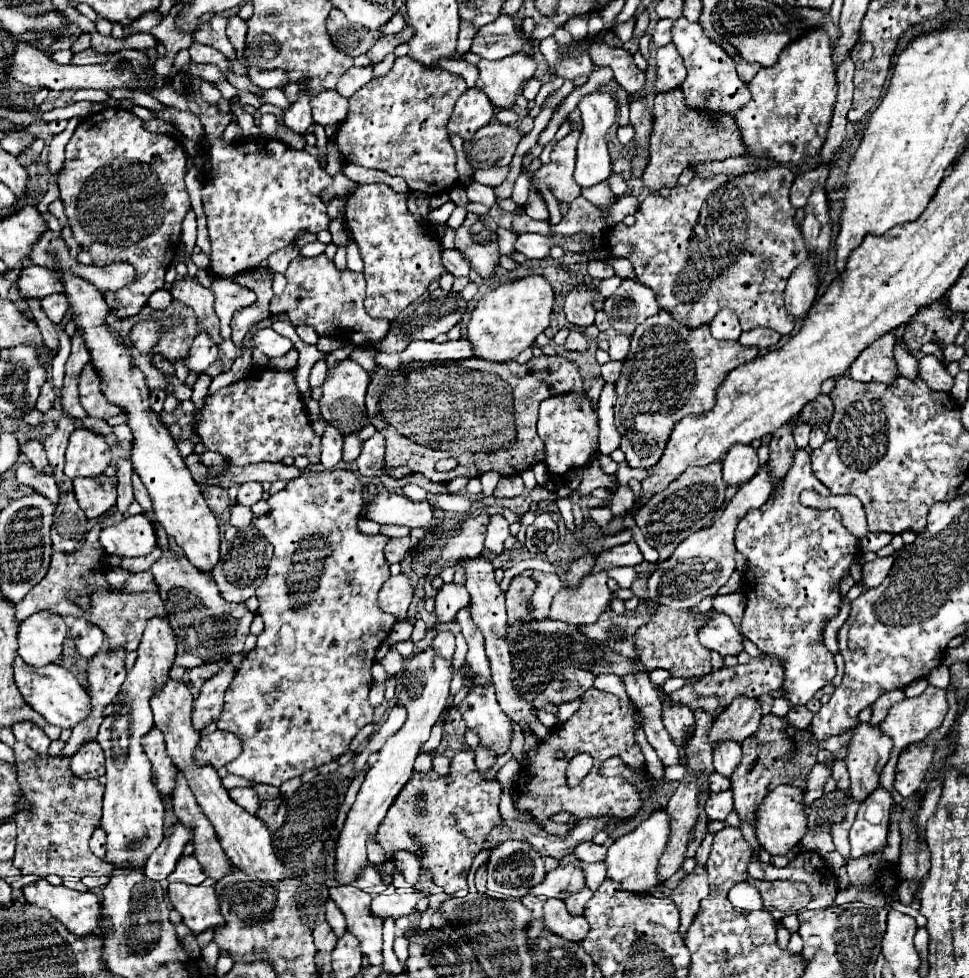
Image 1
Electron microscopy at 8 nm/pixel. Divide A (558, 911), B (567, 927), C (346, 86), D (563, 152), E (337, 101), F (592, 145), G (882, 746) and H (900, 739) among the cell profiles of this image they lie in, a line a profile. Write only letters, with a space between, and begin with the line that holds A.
A B
C
D
E
F
G
H

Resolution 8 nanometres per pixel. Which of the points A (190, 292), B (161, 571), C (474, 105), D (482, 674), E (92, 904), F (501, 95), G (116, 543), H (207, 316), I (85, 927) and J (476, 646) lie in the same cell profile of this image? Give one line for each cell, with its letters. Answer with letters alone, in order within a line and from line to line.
A H
B
C
D J
E I
F
G

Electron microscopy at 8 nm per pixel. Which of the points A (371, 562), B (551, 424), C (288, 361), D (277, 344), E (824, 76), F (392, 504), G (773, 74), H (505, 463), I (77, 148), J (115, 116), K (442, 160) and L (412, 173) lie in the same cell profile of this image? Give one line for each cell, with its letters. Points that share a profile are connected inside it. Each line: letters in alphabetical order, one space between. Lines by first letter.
A
B
C
D
E G
F
H
I J
K L

